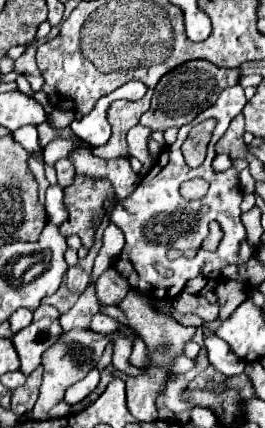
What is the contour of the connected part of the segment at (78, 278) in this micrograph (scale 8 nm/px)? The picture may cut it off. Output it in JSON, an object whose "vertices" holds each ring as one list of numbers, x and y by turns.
{"vertices":[[72,266,72,268,68,268,68,272,66,272,66,284,68,284,68,288,70,288,72,292,78,292,78,294,82,294,82,292,86,290,88,278,90,278,90,276,88,276,80,266]]}

